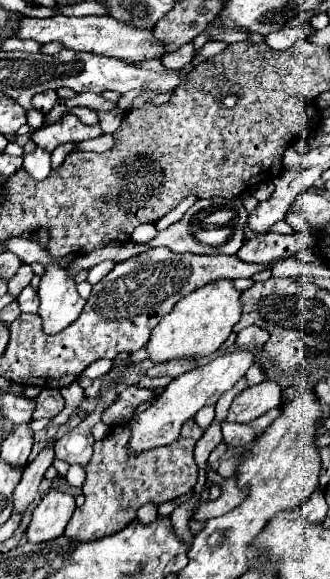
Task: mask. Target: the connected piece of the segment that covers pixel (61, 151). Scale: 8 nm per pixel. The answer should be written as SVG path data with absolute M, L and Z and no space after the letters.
M64 143L60 147L56 147L56 151L52 151L52 169L58 169L62 165L62 161L66 159L66 155L70 153L74 143Z

